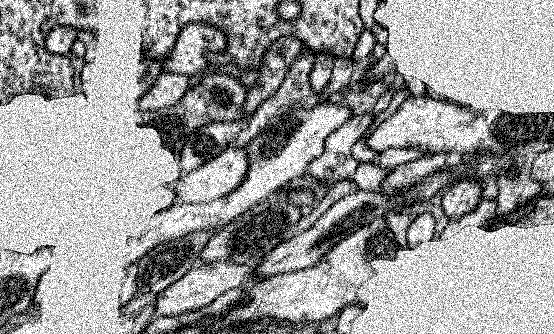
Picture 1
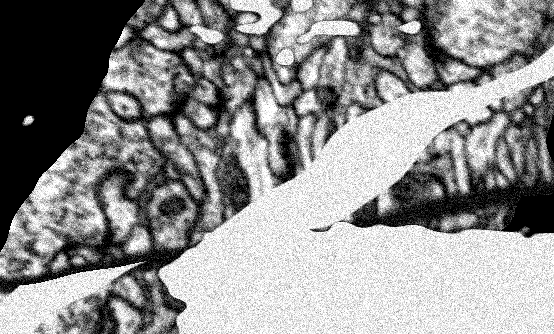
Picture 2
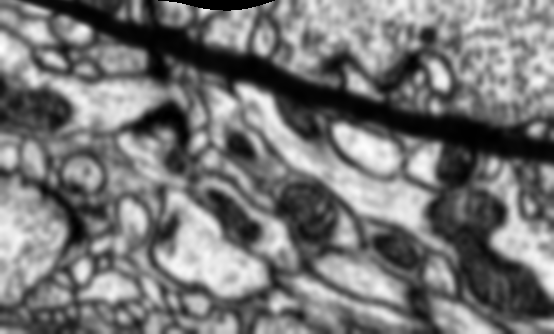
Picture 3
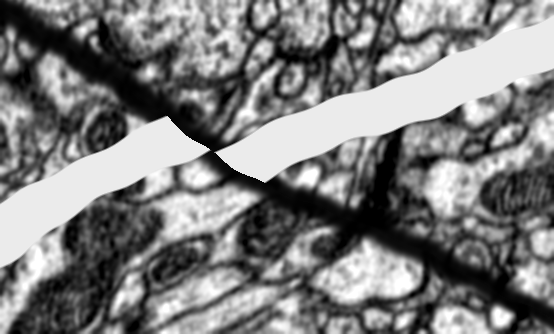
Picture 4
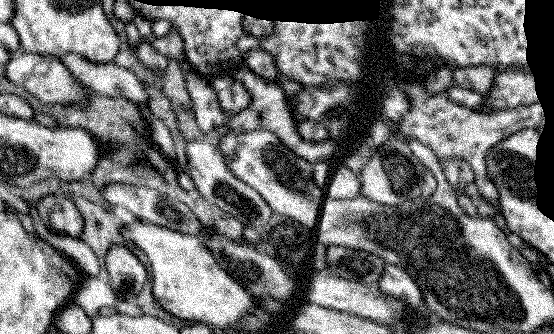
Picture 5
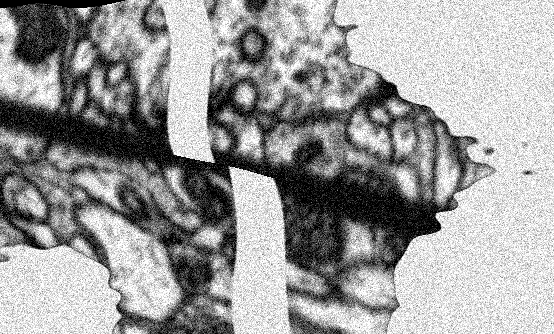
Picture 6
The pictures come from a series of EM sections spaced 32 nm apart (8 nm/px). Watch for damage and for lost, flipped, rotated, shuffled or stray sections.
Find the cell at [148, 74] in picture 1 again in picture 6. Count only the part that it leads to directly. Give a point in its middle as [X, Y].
[403, 138]

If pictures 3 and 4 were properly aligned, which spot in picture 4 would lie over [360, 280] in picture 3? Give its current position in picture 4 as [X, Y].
[209, 288]

